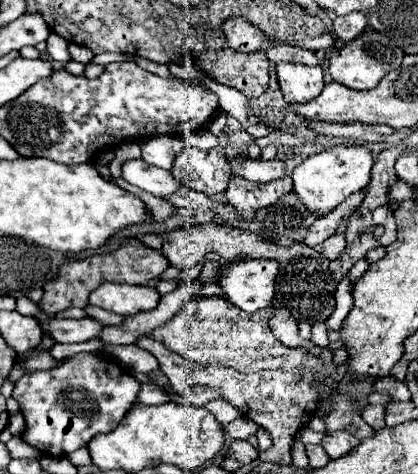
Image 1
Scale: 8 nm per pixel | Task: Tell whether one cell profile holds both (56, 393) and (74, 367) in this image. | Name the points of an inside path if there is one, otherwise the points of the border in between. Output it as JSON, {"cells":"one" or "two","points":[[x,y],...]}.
{"cells":"one","points":[[61,378]]}

